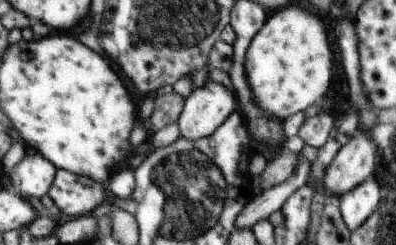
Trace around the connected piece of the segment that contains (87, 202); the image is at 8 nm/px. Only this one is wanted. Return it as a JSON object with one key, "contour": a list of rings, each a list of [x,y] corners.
{"contour":[[[57,169],[47,193],[63,219],[90,216],[105,199],[104,188],[92,182],[91,178],[62,169]]]}

